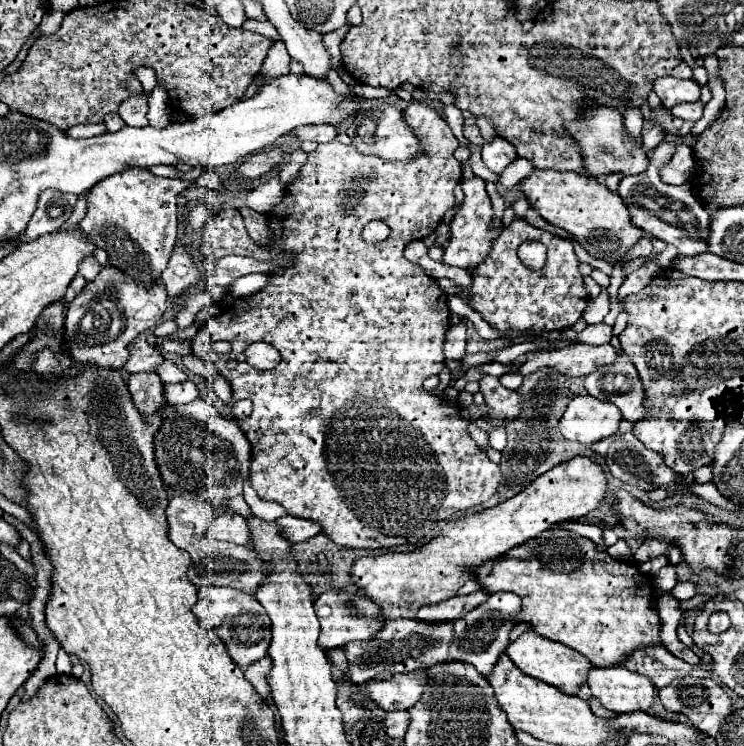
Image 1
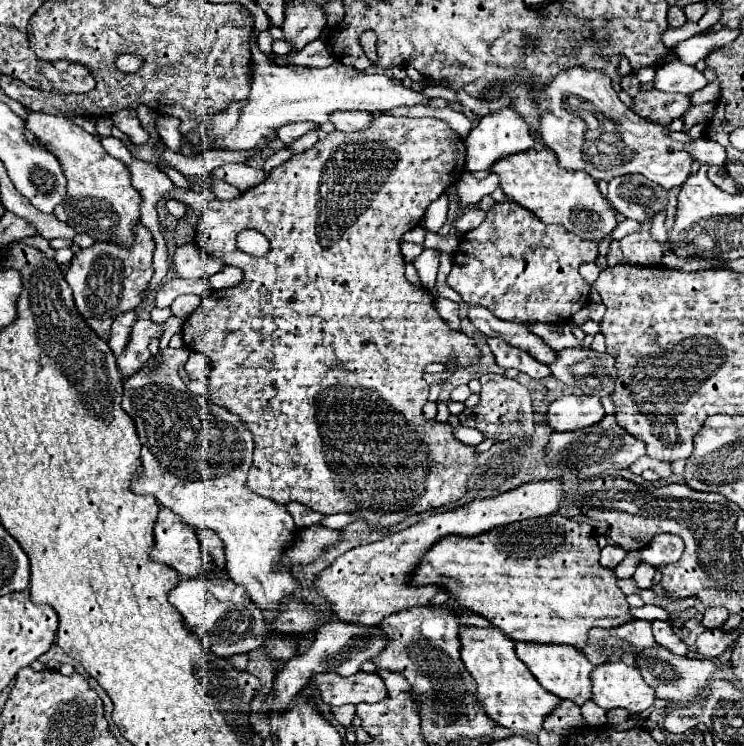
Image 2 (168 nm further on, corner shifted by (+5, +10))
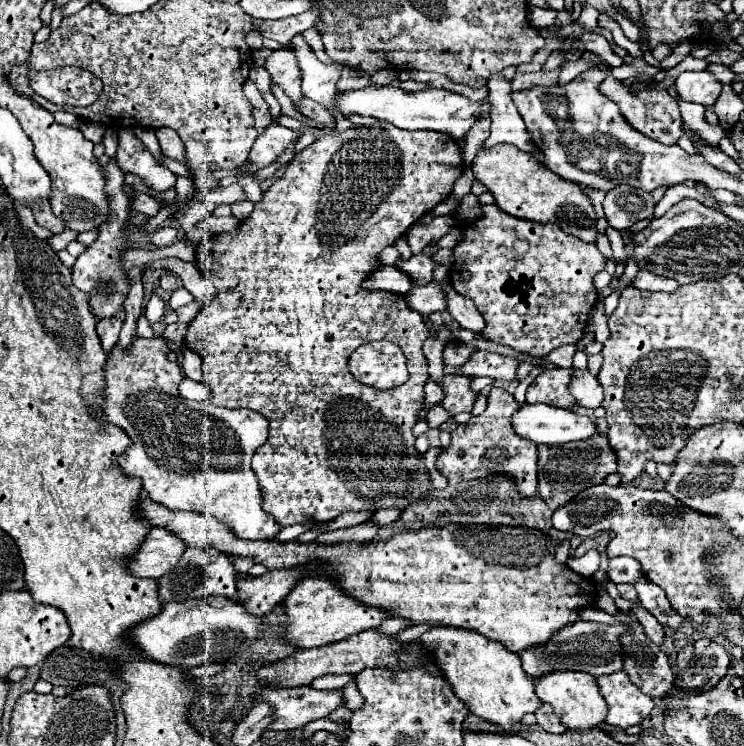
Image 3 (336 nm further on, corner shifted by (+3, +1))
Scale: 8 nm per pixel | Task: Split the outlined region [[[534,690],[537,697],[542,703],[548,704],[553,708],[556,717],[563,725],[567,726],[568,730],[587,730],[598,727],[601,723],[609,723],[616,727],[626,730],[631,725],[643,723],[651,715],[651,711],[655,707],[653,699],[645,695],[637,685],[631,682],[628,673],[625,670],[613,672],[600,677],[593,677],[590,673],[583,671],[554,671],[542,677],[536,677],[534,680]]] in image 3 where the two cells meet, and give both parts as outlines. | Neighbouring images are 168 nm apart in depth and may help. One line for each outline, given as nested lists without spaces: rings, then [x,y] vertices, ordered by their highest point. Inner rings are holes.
[[[554,671],[534,680],[534,690],[542,703],[553,708],[556,717],[568,730],[587,730],[605,722],[608,713],[607,703],[601,695],[595,677],[583,671]]]
[[[625,670],[600,675],[596,680],[607,703],[606,723],[626,730],[650,717],[654,700],[631,682]]]

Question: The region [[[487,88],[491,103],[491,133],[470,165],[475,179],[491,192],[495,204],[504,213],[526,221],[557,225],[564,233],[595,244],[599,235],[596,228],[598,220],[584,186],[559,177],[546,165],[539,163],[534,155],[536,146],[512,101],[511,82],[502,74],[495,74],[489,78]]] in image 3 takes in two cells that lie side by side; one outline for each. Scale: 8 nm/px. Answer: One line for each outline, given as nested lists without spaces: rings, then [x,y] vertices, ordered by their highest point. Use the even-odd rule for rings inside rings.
[[[495,74],[489,78],[487,88],[491,103],[491,133],[485,139],[482,148],[492,149],[497,145],[508,144],[514,145],[521,151],[534,153],[536,146],[511,98],[511,82],[507,81],[502,74]]]
[[[501,144],[492,149],[481,148],[478,151],[477,156],[472,161],[472,165],[470,165],[470,169],[472,169],[475,179],[478,179],[491,192],[495,199],[495,204],[501,211],[526,221],[557,225],[564,233],[577,237],[580,241],[595,244],[599,235],[596,228],[598,220],[593,203],[590,197],[585,194],[584,186],[559,177],[551,169],[548,169],[546,165],[539,163],[534,153],[521,151],[521,149],[516,149],[514,145]]]

